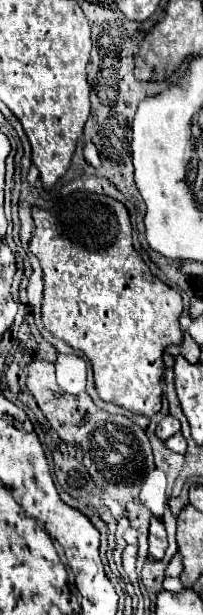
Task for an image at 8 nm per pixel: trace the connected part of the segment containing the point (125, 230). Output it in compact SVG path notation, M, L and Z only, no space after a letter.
M71 193L69 197L61 199L53 209L41 209L41 207L33 207L33 221L35 221L35 233L33 233L33 239L29 241L29 249L31 253L41 261L41 267L43 267L43 281L45 281L45 293L43 293L43 307L41 307L41 319L43 319L43 325L45 329L55 335L57 339L69 343L75 351L81 351L89 361L91 361L91 367L93 367L93 375L95 375L95 387L97 387L97 393L103 401L109 401L109 403L115 403L131 413L137 413L137 415L145 415L145 417L153 417L155 413L159 413L161 409L161 393L163 393L163 387L161 387L161 381L163 381L163 349L167 345L181 345L181 339L183 339L183 331L179 327L179 315L181 315L181 295L167 287L161 279L157 279L149 267L145 265L145 261L141 259L141 255L133 249L133 243L131 243L131 223L129 223L129 213L127 213L127 207L111 197L105 197L105 195L93 195L93 193Z

